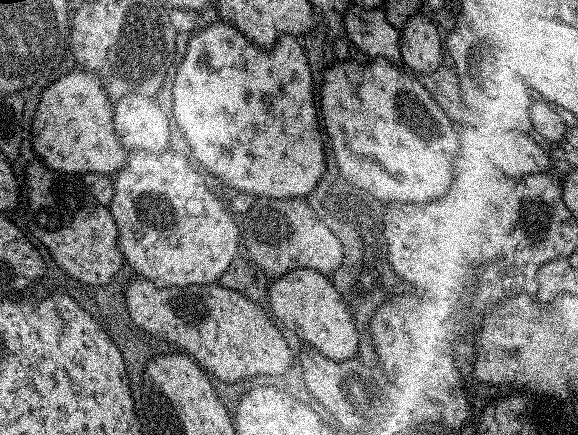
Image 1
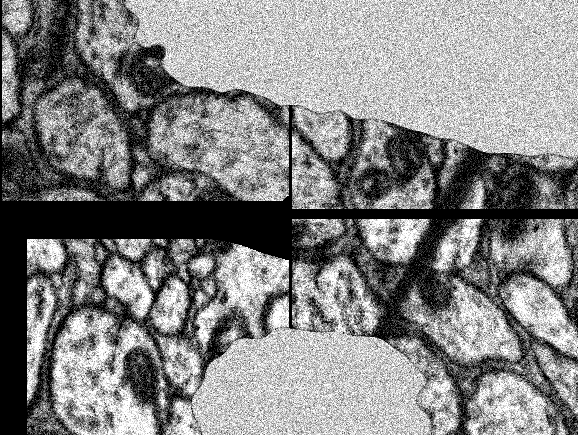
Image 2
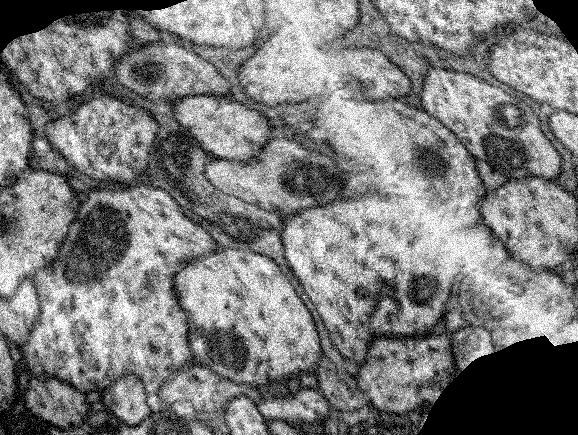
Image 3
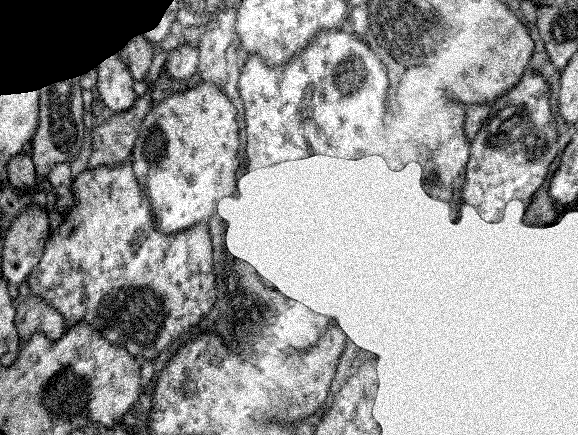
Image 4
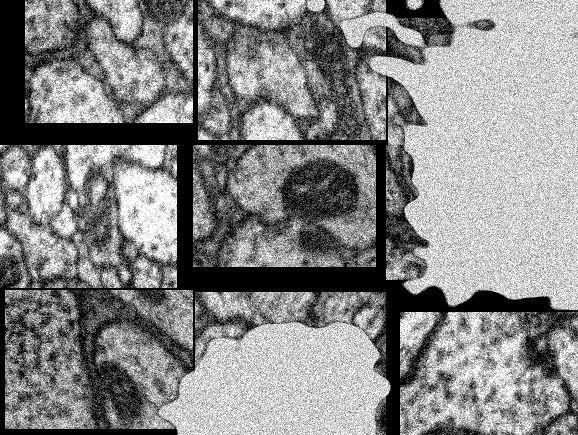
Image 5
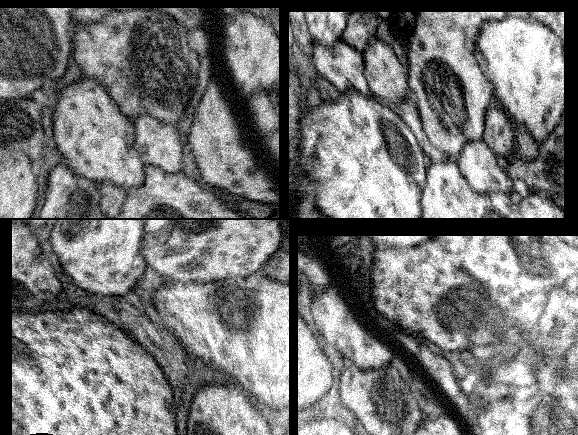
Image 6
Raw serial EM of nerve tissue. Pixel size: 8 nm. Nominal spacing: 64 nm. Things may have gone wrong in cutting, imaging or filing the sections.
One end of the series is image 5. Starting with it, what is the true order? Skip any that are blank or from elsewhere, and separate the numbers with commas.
5, 4, 3, 2, 1, 6

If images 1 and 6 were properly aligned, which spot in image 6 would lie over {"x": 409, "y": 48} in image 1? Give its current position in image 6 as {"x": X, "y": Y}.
{"x": 368, "y": 68}

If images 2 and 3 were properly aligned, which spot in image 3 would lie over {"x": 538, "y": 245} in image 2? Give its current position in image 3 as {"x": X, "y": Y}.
{"x": 244, "y": 177}

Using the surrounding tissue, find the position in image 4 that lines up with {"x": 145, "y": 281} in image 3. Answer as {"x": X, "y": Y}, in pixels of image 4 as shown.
{"x": 136, "y": 255}

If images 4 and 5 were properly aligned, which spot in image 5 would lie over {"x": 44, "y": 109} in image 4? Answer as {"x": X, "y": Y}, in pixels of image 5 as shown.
{"x": 114, "y": 212}

